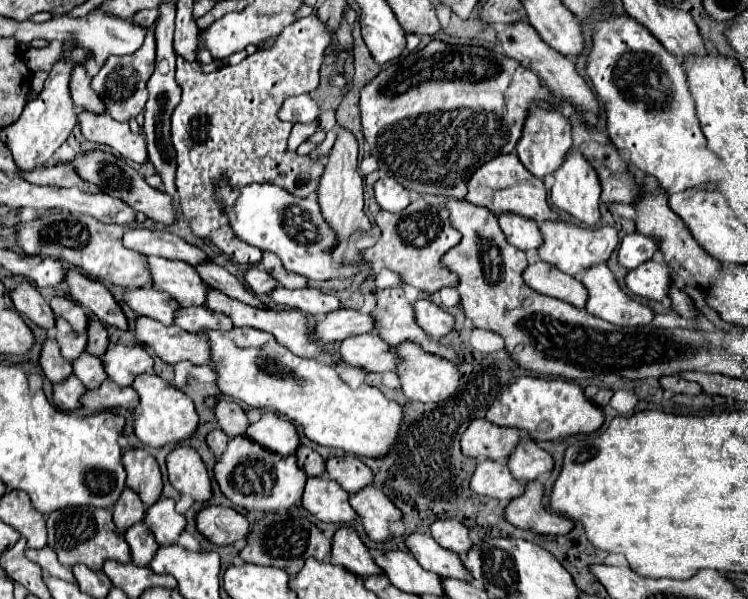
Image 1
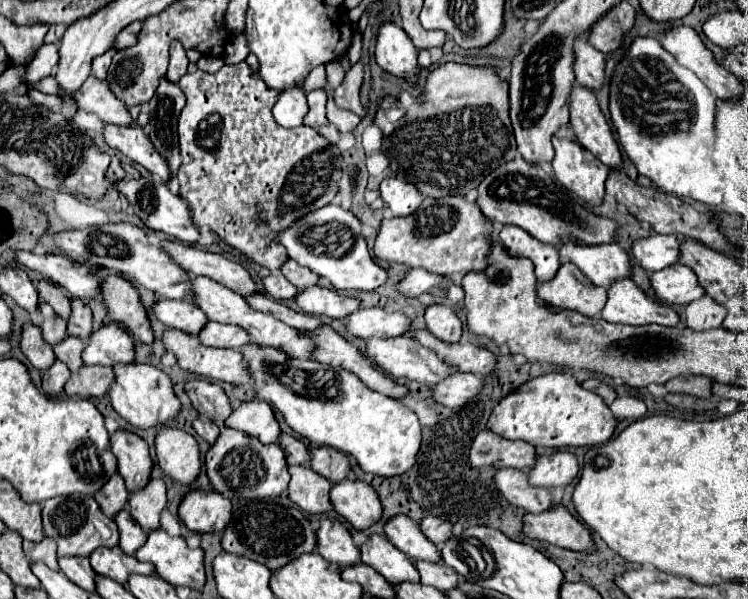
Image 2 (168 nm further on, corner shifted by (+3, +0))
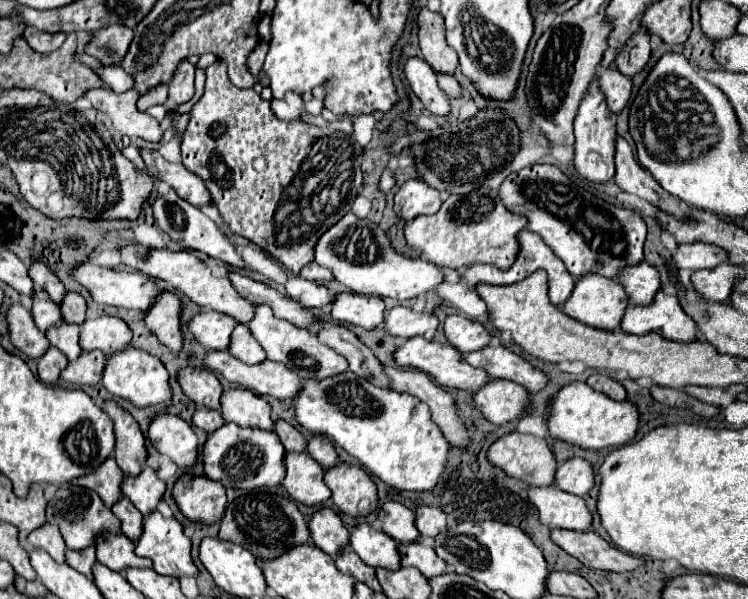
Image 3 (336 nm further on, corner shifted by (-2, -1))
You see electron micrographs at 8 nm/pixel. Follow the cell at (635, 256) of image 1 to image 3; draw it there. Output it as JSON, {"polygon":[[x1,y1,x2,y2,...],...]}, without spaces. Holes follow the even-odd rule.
{"polygon":[[690,243,690,245,680,245,672,261,678,269,700,271,700,269,714,269,716,265,728,261,728,253,716,245]]}

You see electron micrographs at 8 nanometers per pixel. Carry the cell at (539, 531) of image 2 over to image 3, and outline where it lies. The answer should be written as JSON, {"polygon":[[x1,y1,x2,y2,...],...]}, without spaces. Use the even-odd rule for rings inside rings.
{"polygon":[[552,529,552,541,590,569,600,569,610,573,628,573,644,565,644,559,616,549,614,545,610,545,608,541,604,541,592,531,580,533,580,531]]}

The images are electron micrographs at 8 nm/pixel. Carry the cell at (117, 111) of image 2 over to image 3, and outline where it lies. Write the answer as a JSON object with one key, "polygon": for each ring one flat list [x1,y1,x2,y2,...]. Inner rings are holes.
{"polygon":[[92,89,84,95,92,107,112,121,112,129,120,135,128,135,130,139,144,139,152,143,162,141,162,127,156,119,138,111,136,89,130,89,122,95,116,95,112,89]]}

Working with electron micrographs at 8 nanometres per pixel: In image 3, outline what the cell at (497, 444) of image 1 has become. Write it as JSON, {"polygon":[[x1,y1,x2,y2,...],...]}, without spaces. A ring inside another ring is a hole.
{"polygon":[[518,431,508,433,508,435,500,437,488,449,488,459,490,459,490,463,500,465,500,469,504,469,510,477,522,479,530,487,548,487,554,483,556,459,554,459,548,443,542,437,534,437,534,435,526,435,526,433,518,433]]}

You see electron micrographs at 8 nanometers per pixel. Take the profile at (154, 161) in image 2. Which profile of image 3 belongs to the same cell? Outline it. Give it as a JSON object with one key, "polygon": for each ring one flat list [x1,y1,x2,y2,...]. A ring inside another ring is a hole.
{"polygon":[[142,151,142,159,154,177,166,181,188,203,196,207,212,205,212,195,208,193,204,181,190,173,182,163,170,163,158,151]]}

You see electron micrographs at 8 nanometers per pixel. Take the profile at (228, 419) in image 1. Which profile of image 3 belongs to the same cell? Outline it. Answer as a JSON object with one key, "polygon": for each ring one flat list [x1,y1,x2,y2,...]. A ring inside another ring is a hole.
{"polygon":[[180,367,178,369,178,383,182,391,196,403,204,405,208,409,220,409,220,397,222,397,222,385,218,377,200,367]]}

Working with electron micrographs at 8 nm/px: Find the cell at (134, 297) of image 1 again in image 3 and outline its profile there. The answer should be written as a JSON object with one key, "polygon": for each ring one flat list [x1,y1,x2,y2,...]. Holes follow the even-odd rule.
{"polygon":[[202,311,196,315,188,329,194,333,194,337,210,351,210,349,224,349,228,351,230,335,236,321,234,317,228,317,218,311]]}

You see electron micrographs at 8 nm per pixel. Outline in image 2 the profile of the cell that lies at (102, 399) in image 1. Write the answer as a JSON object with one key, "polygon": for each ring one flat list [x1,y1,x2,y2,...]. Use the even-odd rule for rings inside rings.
{"polygon":[[83,366,79,374,73,374,65,384,67,396,77,398,103,398,115,382,113,368,107,366]]}

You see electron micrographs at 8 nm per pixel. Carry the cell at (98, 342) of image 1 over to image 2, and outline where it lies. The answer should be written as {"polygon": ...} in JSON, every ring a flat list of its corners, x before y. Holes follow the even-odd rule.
{"polygon":[[73,300,71,304,73,308,73,314,67,322,67,332,71,336,79,336,81,340,89,340,91,336,91,330,93,330,93,316,91,316,91,310,81,302,81,300]]}

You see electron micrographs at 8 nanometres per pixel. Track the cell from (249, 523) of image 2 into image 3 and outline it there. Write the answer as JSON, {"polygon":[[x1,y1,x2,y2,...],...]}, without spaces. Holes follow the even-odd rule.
{"polygon":[[252,489,252,491,236,491,234,497,230,497,218,537,242,545,254,557,274,559,286,553,288,549,306,543,310,539,310,531,292,499,266,489]]}

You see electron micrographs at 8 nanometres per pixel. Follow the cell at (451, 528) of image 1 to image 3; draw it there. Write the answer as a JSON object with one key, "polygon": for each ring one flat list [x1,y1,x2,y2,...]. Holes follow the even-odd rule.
{"polygon":[[418,505,414,509,416,515,416,529,420,537,436,537,438,533,446,531,446,513,438,507]]}

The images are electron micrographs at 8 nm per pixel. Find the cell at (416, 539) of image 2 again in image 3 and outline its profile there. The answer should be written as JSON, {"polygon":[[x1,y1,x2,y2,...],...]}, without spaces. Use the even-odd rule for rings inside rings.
{"polygon":[[386,501,378,511,378,521,382,523,382,531,396,543,410,543,418,539,414,513,398,501]]}

